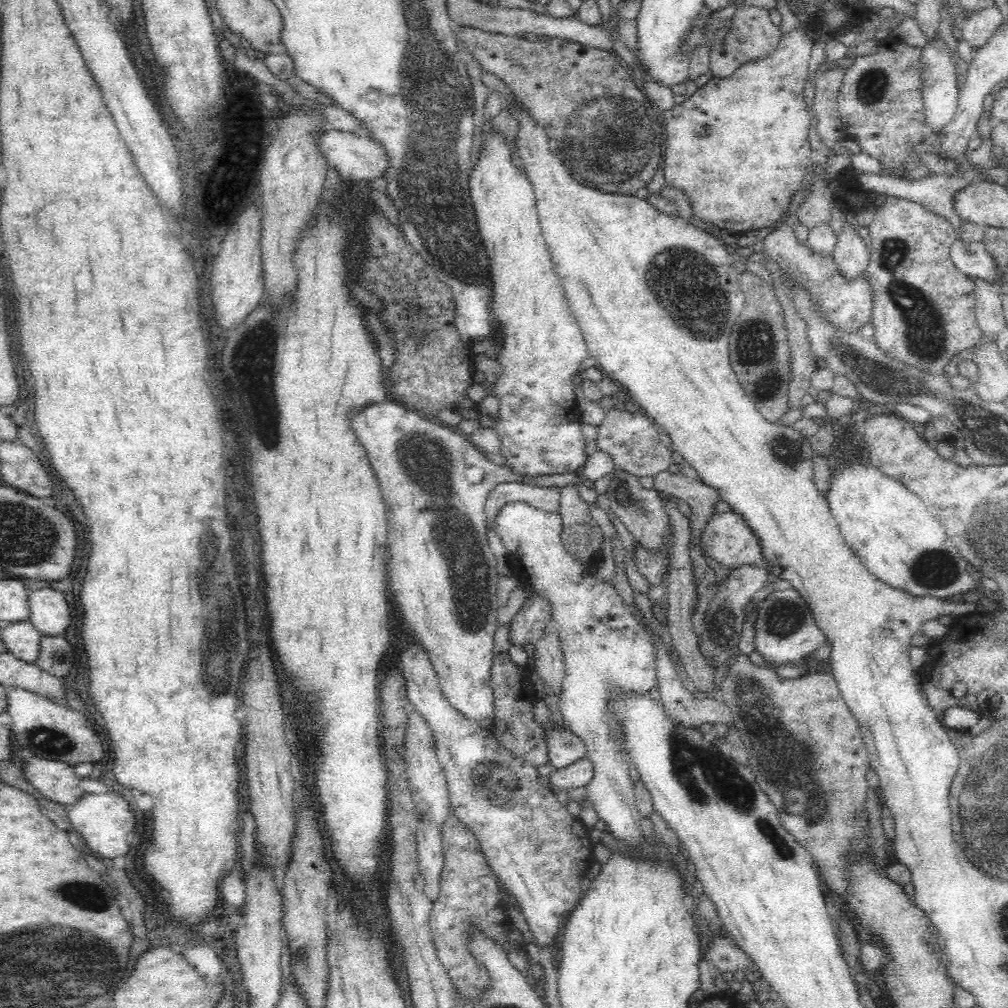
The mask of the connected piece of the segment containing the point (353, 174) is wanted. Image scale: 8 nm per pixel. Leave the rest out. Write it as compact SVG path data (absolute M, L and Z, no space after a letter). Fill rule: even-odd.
M332 128L318 132L318 145L326 155L328 168L336 169L344 178L355 180L358 184L372 182L384 176L390 168L390 155L386 153L384 145L374 141L372 137L356 136L351 132Z

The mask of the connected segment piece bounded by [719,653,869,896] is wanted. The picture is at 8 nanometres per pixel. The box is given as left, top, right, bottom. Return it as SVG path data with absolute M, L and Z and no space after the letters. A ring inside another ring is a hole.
M738 653L720 683L722 700L729 706L732 722L746 747L750 768L762 791L778 809L780 823L815 860L828 888L844 896L847 882L847 858L850 853L867 851L868 813L864 802L868 783L869 754L859 732L859 724L850 712L834 675L826 669L797 678L781 678L770 666L757 666L746 654Z

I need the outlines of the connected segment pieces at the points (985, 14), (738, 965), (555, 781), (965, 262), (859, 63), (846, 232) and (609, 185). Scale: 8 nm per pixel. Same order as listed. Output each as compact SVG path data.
M995 7L977 8L970 13L960 28L962 40L967 41L976 52L996 33L1002 21L1003 16Z
M727 935L715 939L713 944L708 946L704 955L704 960L714 963L722 974L726 972L734 973L738 969L743 972L756 971L758 968L748 959L741 949L736 949L728 943Z
M588 757L580 758L576 762L572 762L570 766L555 770L544 781L550 790L557 792L558 790L573 790L586 787L588 782L594 776L594 765Z
M956 238L950 248L950 259L958 270L966 273L970 278L978 277L994 283L1000 276L998 263L994 263L994 258L986 250L982 241L964 244Z
M894 42L890 46L879 48L875 54L854 56L851 65L845 70L837 101L841 128L854 138L860 146L860 152L873 156L890 173L893 173L900 165L906 165L908 180L925 180L932 174L919 160L918 155L921 152L933 152L932 147L937 137L937 133L925 123L926 116L921 91L923 66L919 61L921 52L922 49L918 47Z
M845 221L835 242L833 259L842 275L851 279L864 273L869 265L870 254L857 229Z
M454 22L451 27L463 52L472 56L483 72L498 76L536 123L544 127L552 151L569 169L574 180L588 188L599 189L600 192L622 195L634 195L636 190L646 188L663 162L666 142L663 112L657 111L646 92L636 86L636 82L632 80L634 72L621 66L619 57L613 51L560 38L546 37L538 42L528 42L514 35L485 32Z

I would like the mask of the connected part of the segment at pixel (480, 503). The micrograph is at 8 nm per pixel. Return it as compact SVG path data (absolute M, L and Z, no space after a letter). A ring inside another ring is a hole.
M390 399L384 402L370 403L370 406L364 406L364 408L352 418L352 424L350 425L352 425L352 429L356 431L358 440L364 446L364 449L367 450L367 458L376 474L386 508L385 518L388 525L386 559L386 572L389 580L388 589L393 592L393 597L396 598L396 604L398 604L404 620L408 622L409 628L413 630L411 634L413 634L417 642L426 649L431 665L436 671L441 691L448 699L448 702L468 720L479 724L484 729L492 730L494 722L494 693L492 693L492 687L490 687L490 672L494 656L494 632L496 632L499 626L497 618L500 606L498 596L496 595L499 574L496 571L496 558L488 543L489 528L485 516L484 504L490 492L495 487L498 487L498 484L513 481L520 481L522 483L523 478L520 477L520 475L516 475L514 471L507 467L498 466L498 464L488 461L482 451L471 443L469 436L460 432L458 429L444 426L437 419L430 418L412 407L398 404ZM470 467L479 467L484 470L484 478L482 478L478 484L470 484L470 482L466 480L466 470Z

